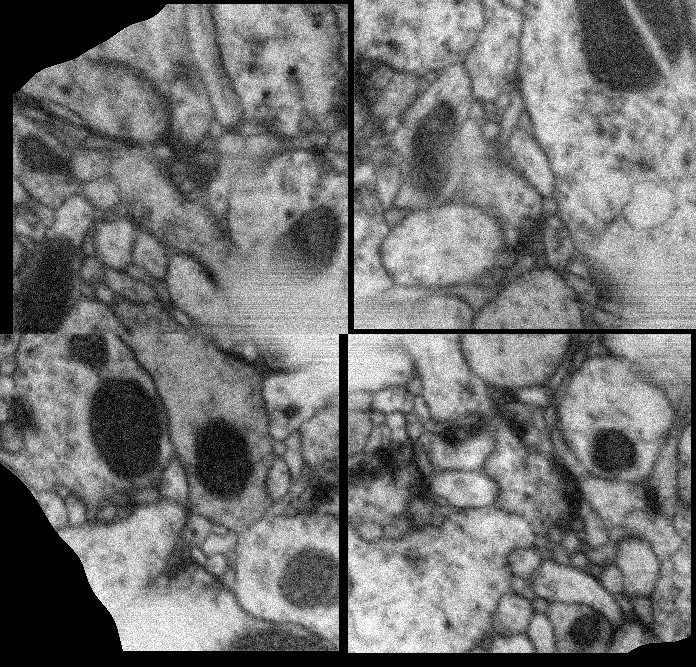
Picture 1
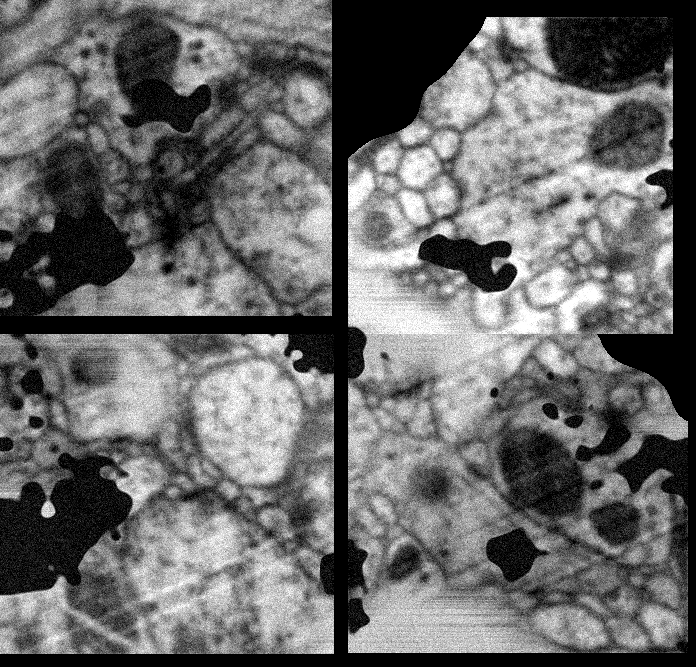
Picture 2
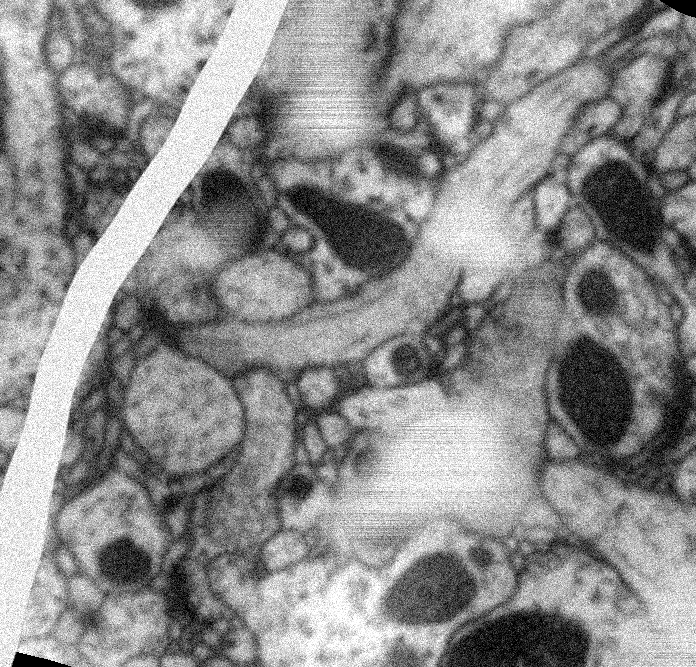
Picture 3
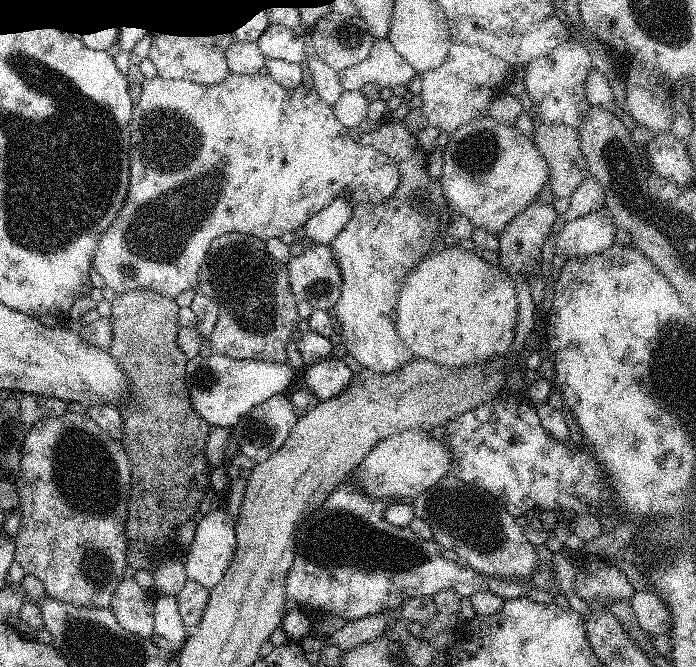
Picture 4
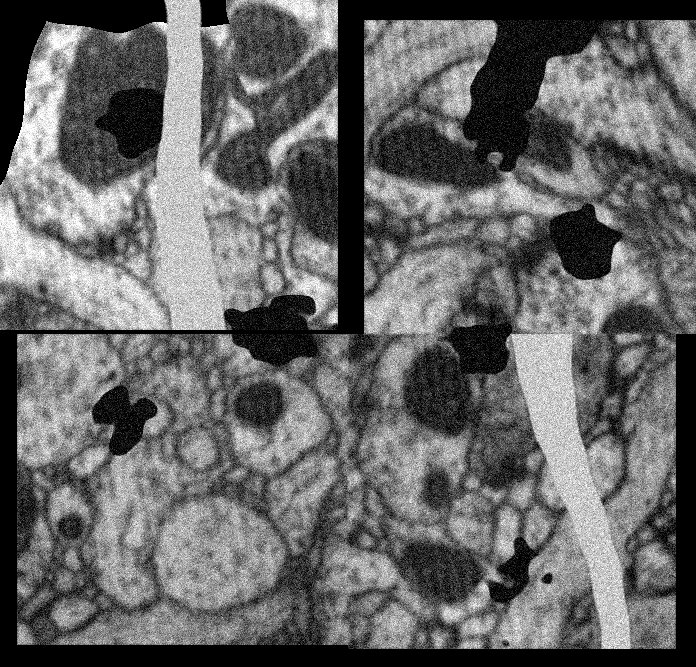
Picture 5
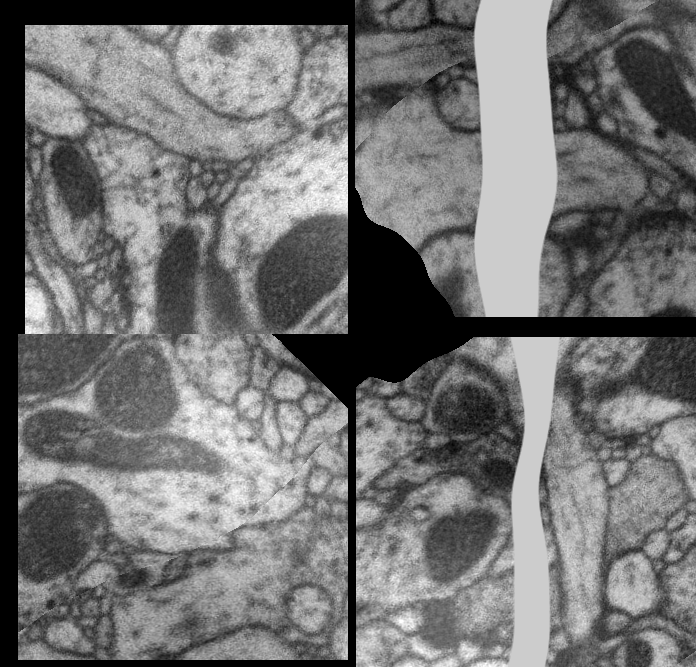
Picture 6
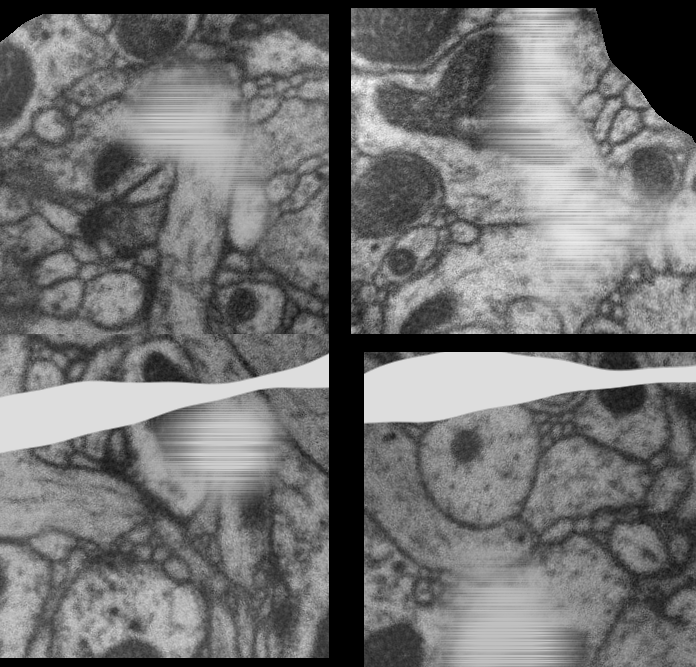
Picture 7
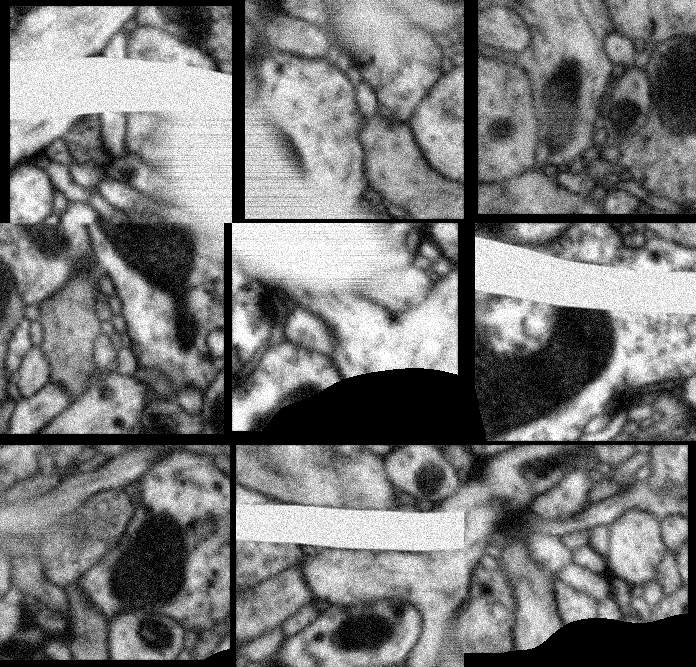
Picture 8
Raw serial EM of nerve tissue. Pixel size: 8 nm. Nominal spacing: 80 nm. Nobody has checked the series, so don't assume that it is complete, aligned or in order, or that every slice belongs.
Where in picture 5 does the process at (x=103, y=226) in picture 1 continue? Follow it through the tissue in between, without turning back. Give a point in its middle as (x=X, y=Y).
(x=507, y=552)

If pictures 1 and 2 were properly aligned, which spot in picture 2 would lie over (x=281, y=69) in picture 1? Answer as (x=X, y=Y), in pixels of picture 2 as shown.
(x=259, y=192)

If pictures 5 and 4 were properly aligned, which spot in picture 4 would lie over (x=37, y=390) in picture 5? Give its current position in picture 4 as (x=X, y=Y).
(x=263, y=160)

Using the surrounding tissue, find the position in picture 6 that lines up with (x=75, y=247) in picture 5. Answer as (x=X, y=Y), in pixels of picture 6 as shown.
(x=587, y=409)

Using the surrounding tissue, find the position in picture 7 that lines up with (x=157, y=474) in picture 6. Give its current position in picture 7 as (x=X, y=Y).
(x=486, y=157)

